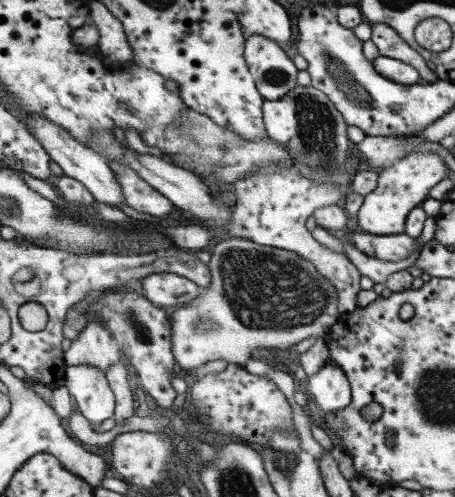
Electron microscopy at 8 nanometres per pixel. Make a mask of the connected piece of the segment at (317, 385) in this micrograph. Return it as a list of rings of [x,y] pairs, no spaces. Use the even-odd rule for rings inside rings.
[[[327,358],[319,371],[306,377],[306,390],[324,413],[335,412],[349,404],[350,386],[347,377],[331,358]]]

